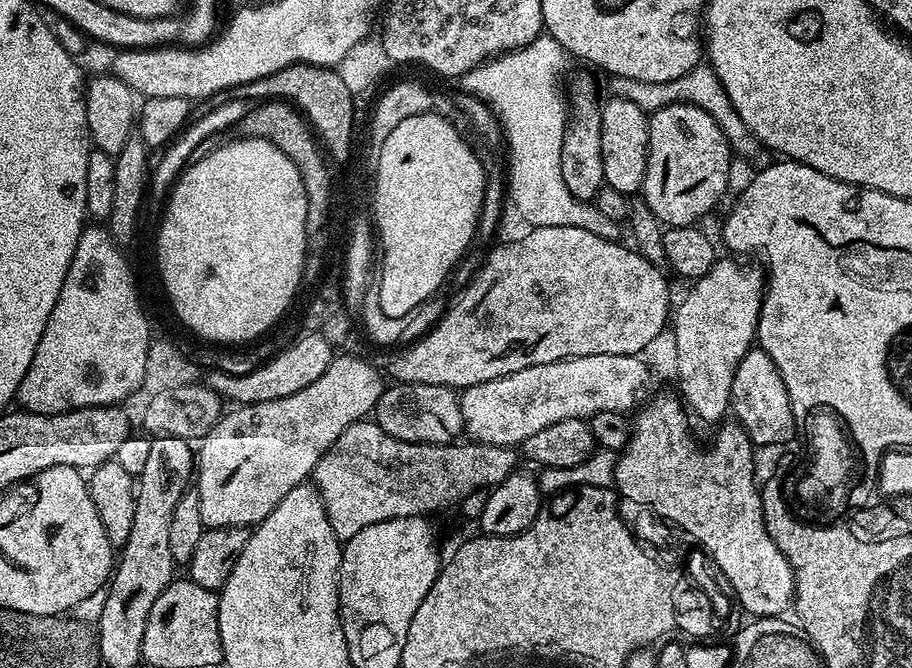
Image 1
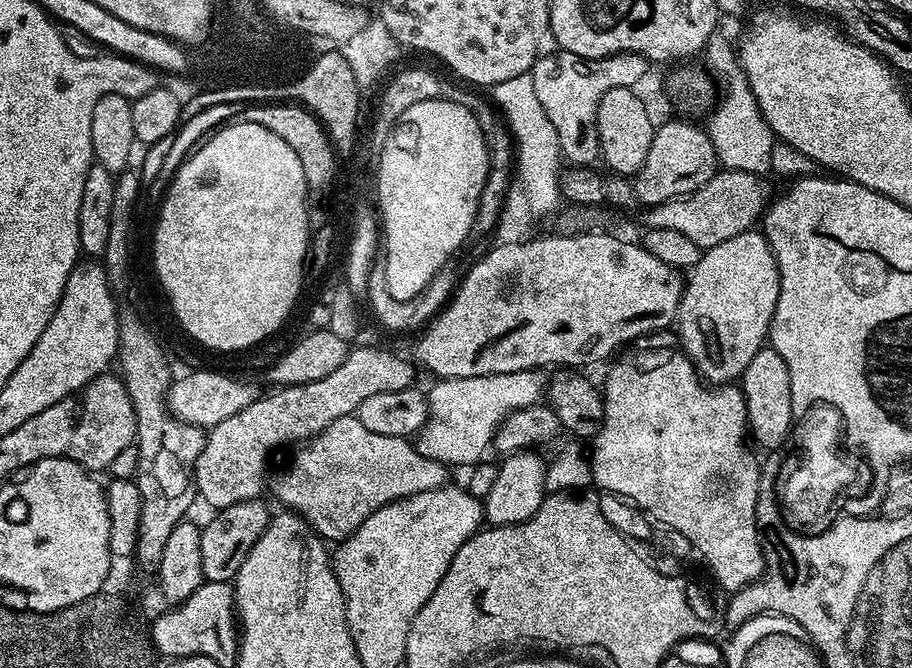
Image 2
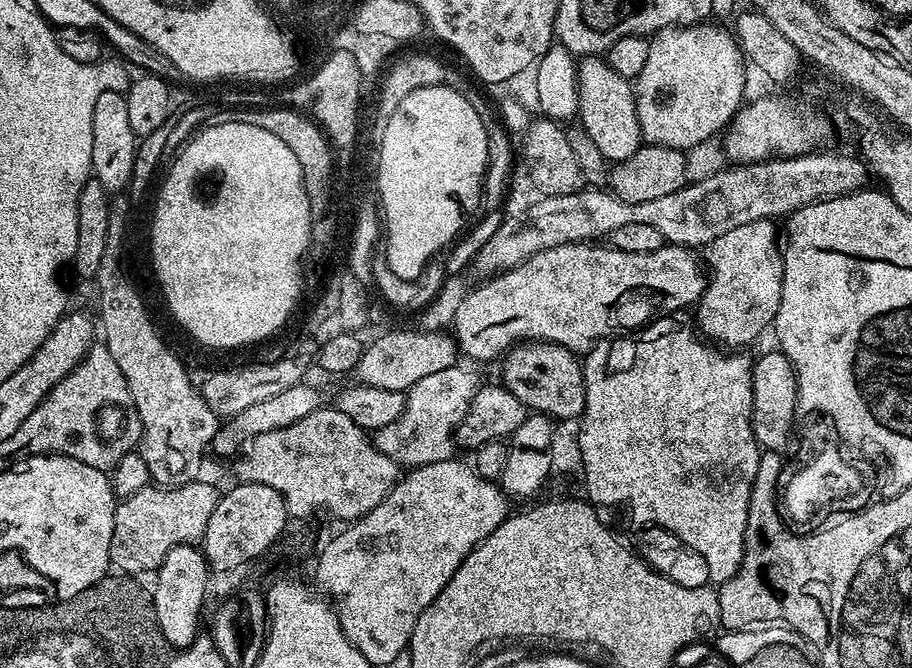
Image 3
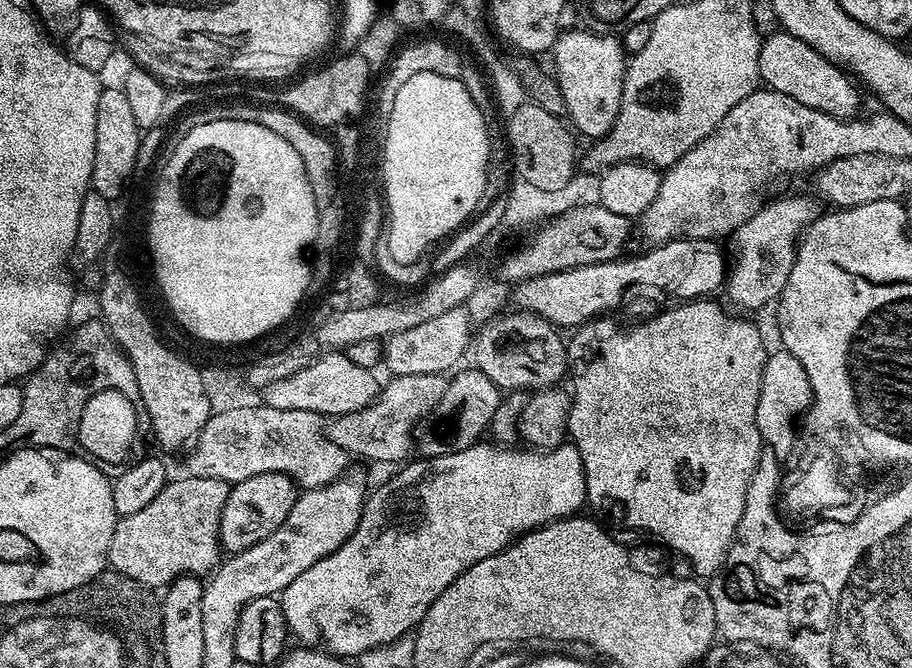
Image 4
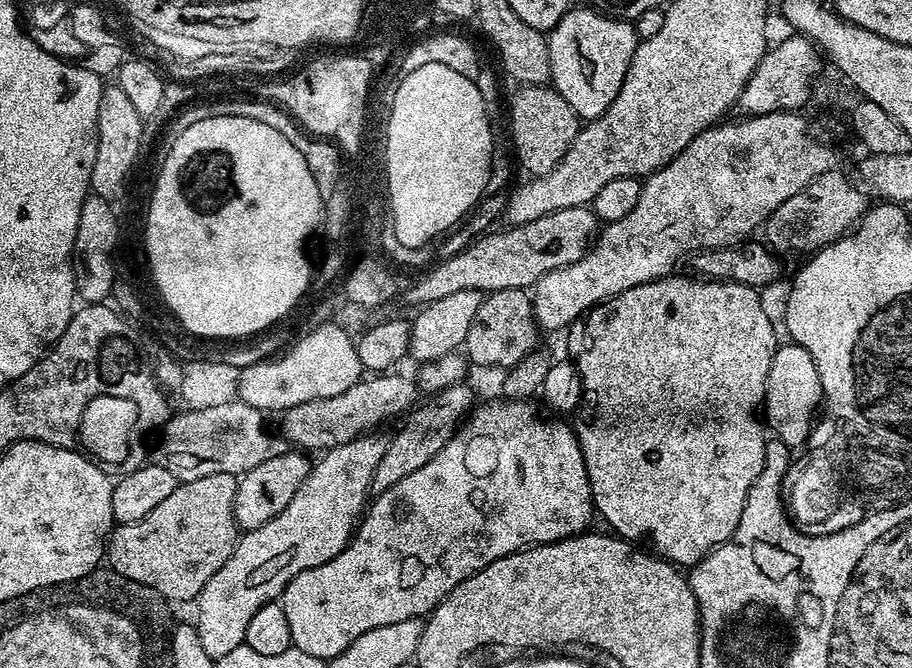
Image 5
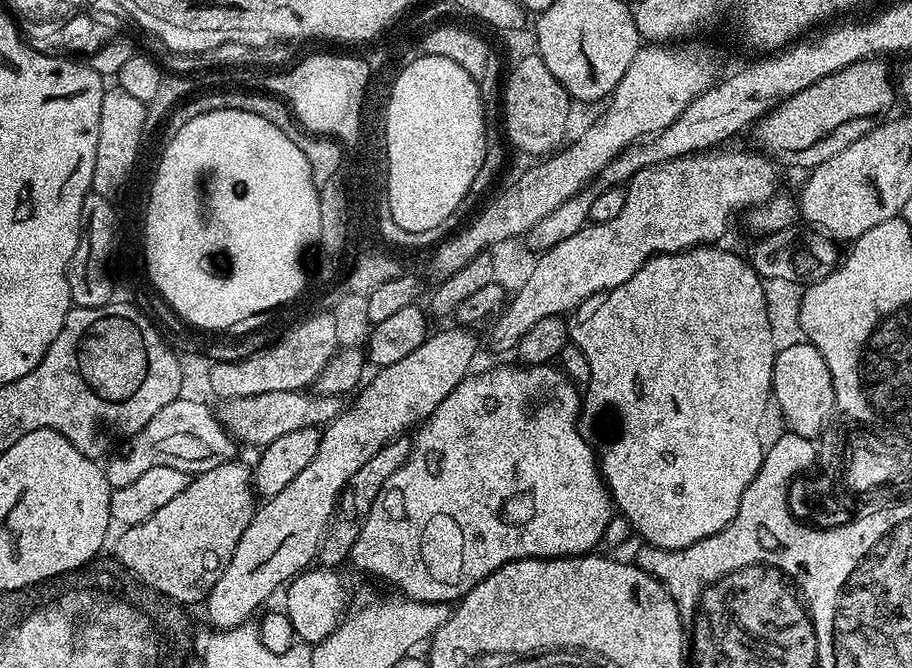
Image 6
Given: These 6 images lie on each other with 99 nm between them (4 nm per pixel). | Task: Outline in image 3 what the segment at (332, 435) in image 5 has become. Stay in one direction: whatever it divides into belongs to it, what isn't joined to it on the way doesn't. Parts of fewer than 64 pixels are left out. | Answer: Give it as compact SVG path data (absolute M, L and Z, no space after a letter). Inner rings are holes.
M463 366L438 370L414 382L404 397L404 409L390 426L375 429L374 443L394 463L411 470L434 462L453 459L457 451L456 428L470 410L472 400L480 391L482 381Z

